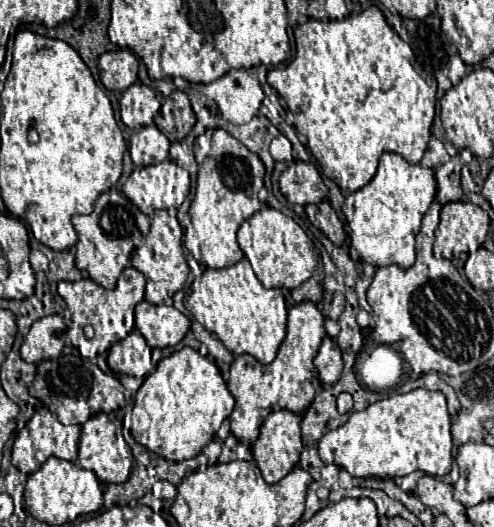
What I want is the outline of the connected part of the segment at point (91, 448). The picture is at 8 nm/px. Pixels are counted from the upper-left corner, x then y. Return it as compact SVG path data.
M104 412L90 416L90 420L84 422L81 426L76 466L78 468L84 468L84 470L92 470L98 476L98 480L108 482L108 484L110 482L114 482L114 484L126 482L128 476L130 476L130 470L132 470L134 457L125 439L117 438L118 432L121 432L121 430L118 431L118 427L112 418L104 414Z

